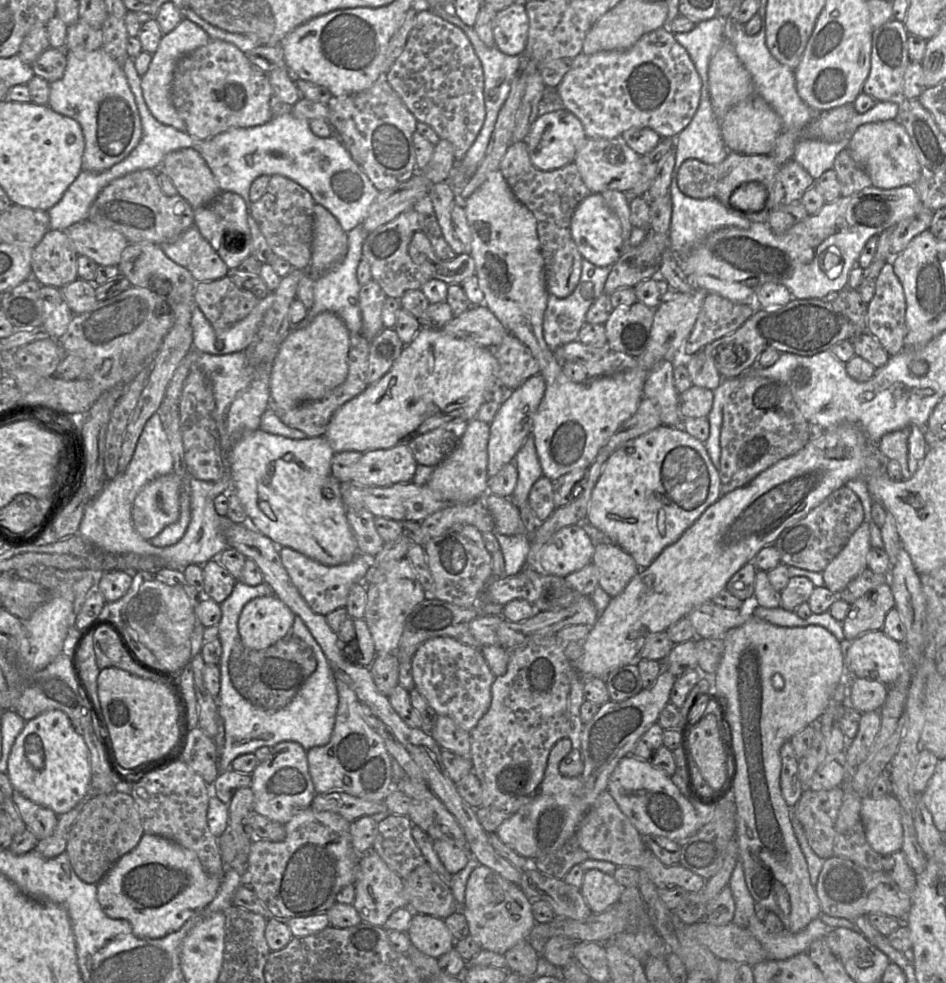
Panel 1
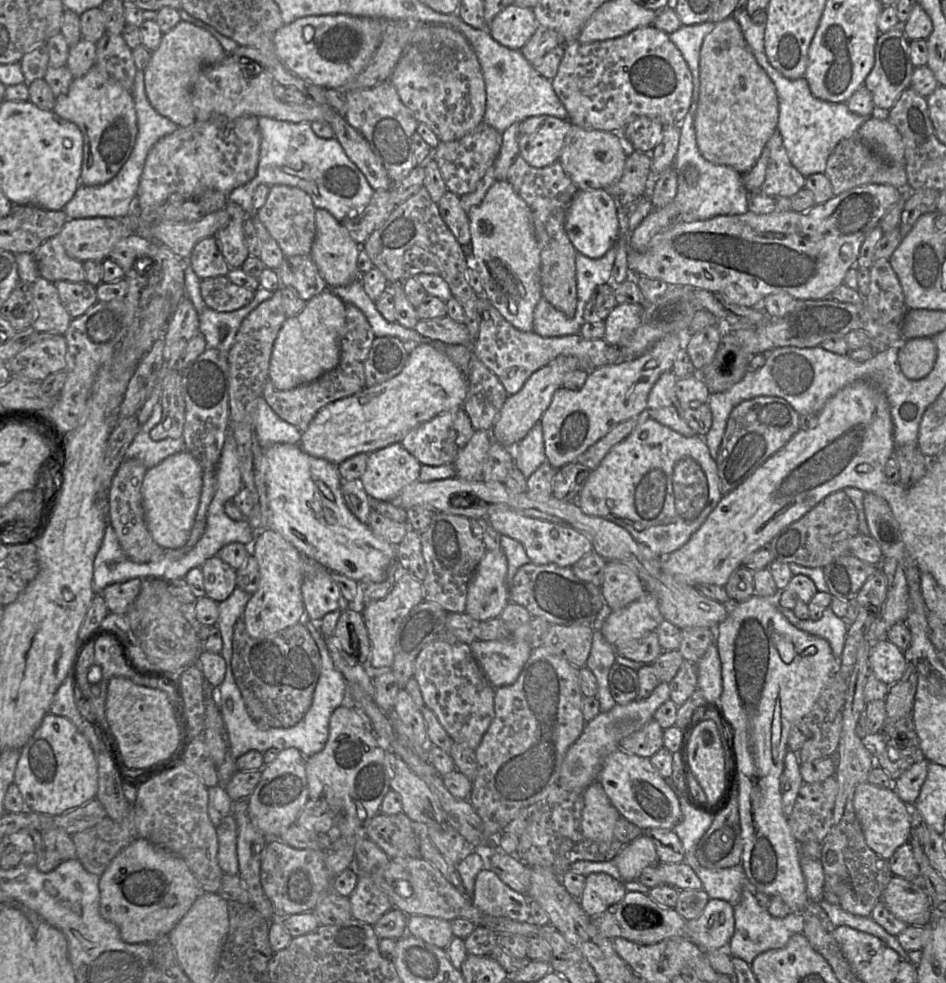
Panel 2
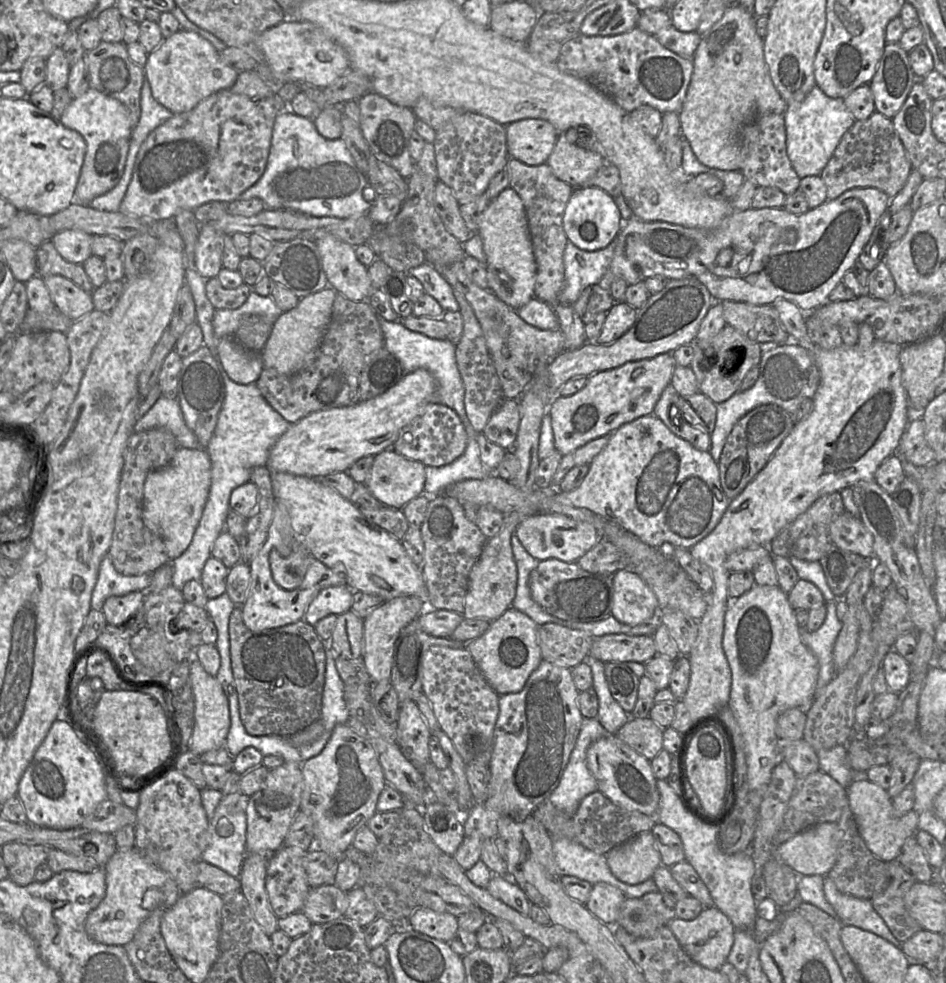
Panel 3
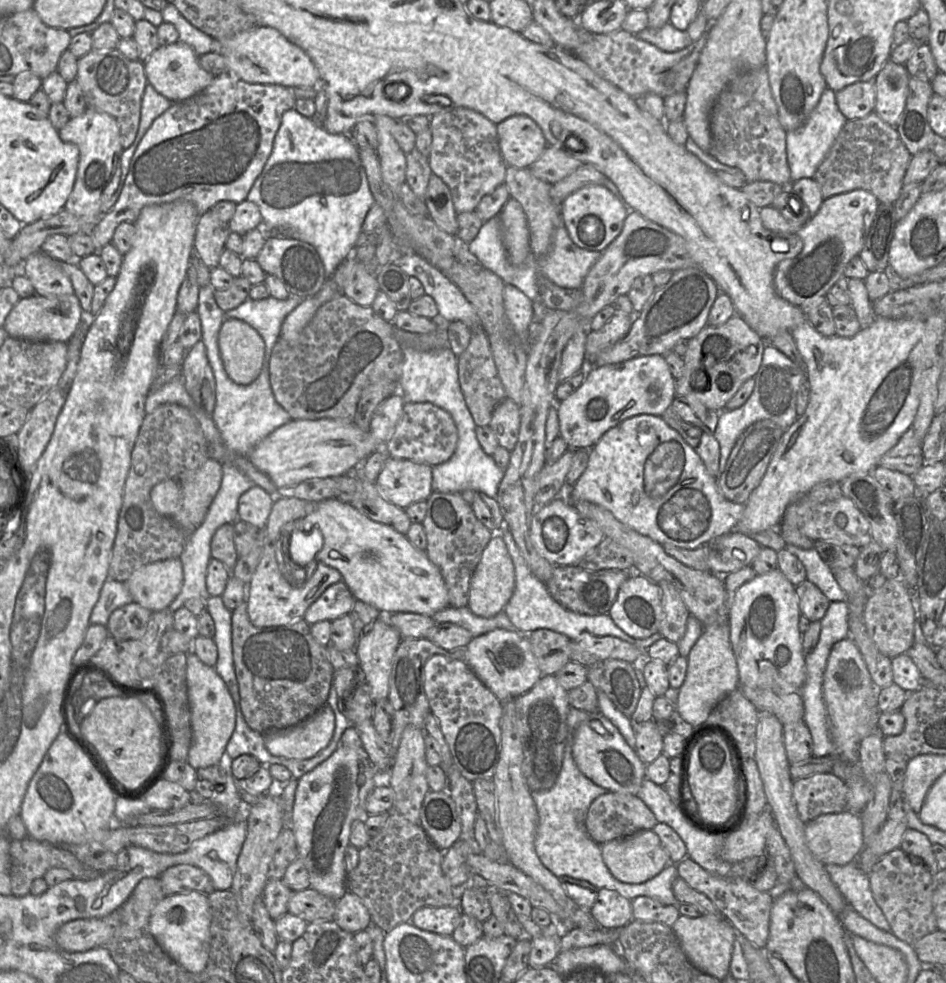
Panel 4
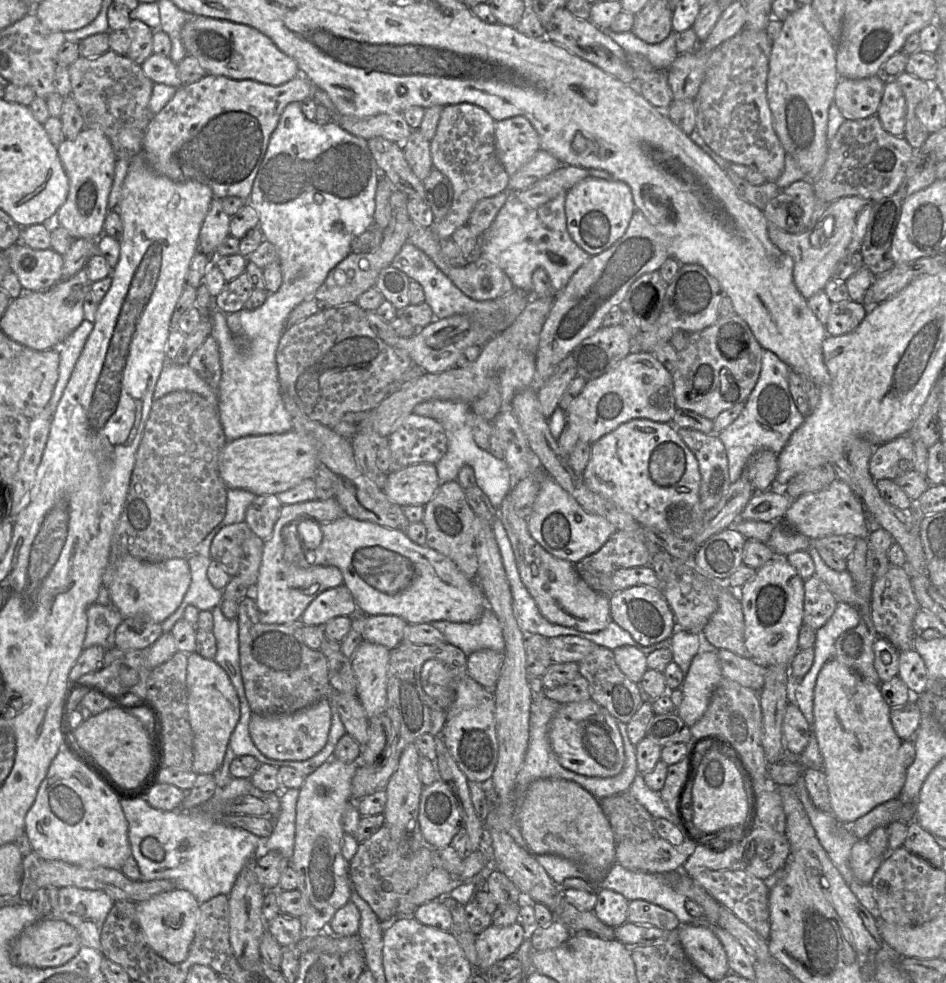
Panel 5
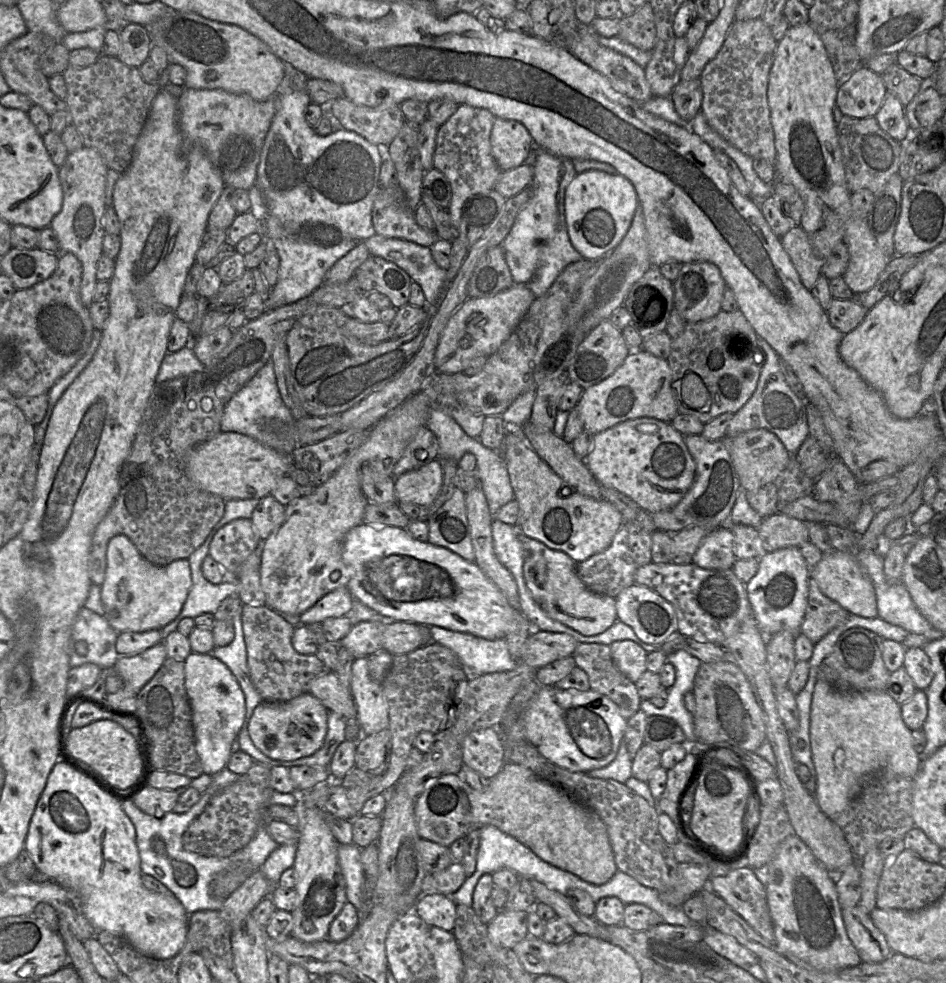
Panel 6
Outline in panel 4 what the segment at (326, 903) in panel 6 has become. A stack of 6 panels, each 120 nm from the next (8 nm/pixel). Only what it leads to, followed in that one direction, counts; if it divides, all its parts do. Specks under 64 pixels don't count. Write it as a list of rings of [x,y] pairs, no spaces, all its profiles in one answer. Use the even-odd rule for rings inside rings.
[[[339,745],[329,758],[298,779],[291,828],[296,839],[298,858],[304,861],[309,874],[310,888],[336,901],[347,892],[348,873],[344,857],[350,845],[351,825],[353,821],[368,815],[365,810],[366,798],[380,781],[385,781],[385,774],[376,770],[363,747],[350,748],[343,745]]]

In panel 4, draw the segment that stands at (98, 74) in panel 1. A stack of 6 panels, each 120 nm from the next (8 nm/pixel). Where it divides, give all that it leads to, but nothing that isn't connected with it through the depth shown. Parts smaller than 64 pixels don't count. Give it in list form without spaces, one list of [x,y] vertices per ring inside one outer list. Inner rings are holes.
[[[87,108],[81,115],[70,118],[58,131],[64,142],[71,142],[79,149],[79,162],[73,189],[65,203],[64,209],[78,217],[85,223],[98,223],[101,215],[101,206],[115,192],[121,176],[121,155],[124,148],[121,144],[120,130],[117,121],[108,113]]]

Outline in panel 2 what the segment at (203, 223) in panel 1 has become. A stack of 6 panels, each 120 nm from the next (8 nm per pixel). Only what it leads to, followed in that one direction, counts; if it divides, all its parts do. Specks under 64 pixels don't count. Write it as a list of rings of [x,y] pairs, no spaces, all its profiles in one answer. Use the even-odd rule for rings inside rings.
[[[228,202],[226,205],[230,220],[215,236],[220,251],[230,268],[240,268],[249,256],[245,243],[243,224],[248,216],[239,205]]]

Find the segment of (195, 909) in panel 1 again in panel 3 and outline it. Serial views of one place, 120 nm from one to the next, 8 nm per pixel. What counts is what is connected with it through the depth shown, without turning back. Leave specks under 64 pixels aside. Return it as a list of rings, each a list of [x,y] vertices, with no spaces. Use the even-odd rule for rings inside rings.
[[[136,849],[117,850],[103,869],[106,874],[106,895],[85,922],[89,937],[101,944],[125,946],[155,910],[169,909],[182,895],[172,876]]]

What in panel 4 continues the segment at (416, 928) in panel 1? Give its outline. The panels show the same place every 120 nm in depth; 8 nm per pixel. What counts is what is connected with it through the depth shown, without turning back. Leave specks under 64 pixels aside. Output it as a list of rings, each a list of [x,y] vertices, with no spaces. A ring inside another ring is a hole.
[[[458,904],[445,907],[425,906],[413,914],[411,922],[419,929],[443,936],[452,936],[461,914]]]

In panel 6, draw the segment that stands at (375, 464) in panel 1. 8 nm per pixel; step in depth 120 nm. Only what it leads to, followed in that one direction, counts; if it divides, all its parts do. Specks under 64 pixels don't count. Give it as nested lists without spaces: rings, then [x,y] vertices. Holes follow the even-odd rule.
[[[435,459],[418,469],[394,477],[398,503],[428,507],[437,498],[443,485],[443,461]]]

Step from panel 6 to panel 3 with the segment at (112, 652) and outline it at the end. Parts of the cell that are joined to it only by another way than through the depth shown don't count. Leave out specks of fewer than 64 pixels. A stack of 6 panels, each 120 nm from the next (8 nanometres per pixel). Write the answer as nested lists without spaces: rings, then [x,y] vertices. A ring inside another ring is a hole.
[[[108,555],[99,566],[98,577],[91,597],[91,609],[102,610],[110,596],[122,596],[133,591],[145,592],[151,582],[151,574],[126,576],[120,574]]]

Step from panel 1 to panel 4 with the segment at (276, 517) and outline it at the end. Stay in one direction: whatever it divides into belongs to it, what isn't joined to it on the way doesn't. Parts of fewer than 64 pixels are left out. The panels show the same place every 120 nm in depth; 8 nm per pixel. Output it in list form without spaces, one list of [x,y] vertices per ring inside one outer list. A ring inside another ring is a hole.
[[[330,498],[316,503],[315,509],[302,519],[294,520],[296,526],[286,532],[291,535],[295,530],[310,531],[313,528],[320,530],[323,537],[323,546],[316,554],[316,568],[322,563],[335,568],[342,575],[356,600],[372,605],[382,615],[392,613],[416,613],[433,616],[436,612],[449,606],[448,593],[439,568],[428,558],[425,551],[419,550],[391,526],[370,520],[356,510],[350,503],[344,503],[336,498]]]

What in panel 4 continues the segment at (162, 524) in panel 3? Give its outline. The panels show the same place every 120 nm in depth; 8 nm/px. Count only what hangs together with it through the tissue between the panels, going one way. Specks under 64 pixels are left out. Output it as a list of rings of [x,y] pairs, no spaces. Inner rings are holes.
[[[209,458],[198,469],[182,473],[177,479],[167,479],[150,491],[155,510],[177,523],[187,535],[194,533],[203,522],[222,480],[222,464]]]

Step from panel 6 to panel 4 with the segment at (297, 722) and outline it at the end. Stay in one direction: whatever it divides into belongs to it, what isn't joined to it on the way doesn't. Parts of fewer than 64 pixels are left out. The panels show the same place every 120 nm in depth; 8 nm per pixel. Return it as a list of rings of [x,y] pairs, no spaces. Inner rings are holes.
[[[325,704],[313,716],[298,725],[265,733],[264,743],[273,756],[308,759],[329,745],[334,728],[334,712]]]

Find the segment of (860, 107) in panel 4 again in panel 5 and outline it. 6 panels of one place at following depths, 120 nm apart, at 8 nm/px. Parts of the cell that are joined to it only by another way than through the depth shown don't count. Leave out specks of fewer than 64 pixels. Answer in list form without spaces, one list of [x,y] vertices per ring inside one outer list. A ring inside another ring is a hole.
[[[882,73],[859,79],[839,78],[834,104],[845,120],[876,115],[886,79]]]

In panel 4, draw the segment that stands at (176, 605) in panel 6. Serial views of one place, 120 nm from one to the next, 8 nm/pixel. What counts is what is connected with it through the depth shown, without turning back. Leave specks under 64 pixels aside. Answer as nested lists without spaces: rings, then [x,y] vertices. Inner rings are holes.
[[[179,558],[146,564],[125,581],[133,601],[151,612],[168,608],[183,585],[183,568]]]

